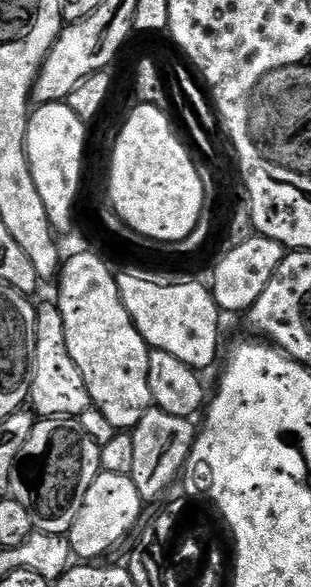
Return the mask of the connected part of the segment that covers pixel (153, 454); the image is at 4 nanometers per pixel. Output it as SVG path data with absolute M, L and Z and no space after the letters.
M151 408L140 420L140 424L136 424L132 431L134 439L133 445L133 463L132 472L129 474L130 479L136 484L136 492L140 492L143 503L150 504L154 502L174 481L179 481L180 475L186 469L186 462L190 459L190 449L194 447L194 439L196 437L195 423L189 418L181 418L180 416L172 416L168 412Z

